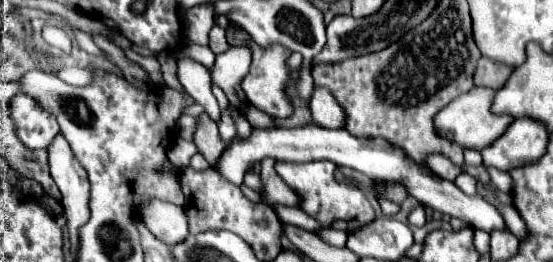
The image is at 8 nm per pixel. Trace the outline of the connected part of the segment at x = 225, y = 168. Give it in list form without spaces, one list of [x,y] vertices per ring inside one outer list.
[[[303,125],[303,127],[293,127],[293,129],[253,129],[249,137],[241,139],[239,135],[235,135],[229,143],[229,147],[219,155],[217,163],[215,163],[215,171],[235,183],[241,185],[244,175],[259,161],[263,159],[275,159],[275,161],[291,161],[291,163],[305,163],[305,161],[333,161],[337,165],[347,165],[353,167],[361,173],[365,173],[371,179],[379,179],[379,181],[395,181],[407,187],[409,195],[413,195],[415,199],[419,199],[419,203],[429,205],[441,213],[447,213],[451,217],[459,217],[461,221],[465,221],[469,227],[473,229],[481,229],[491,233],[493,229],[501,229],[505,231],[505,219],[499,213],[499,209],[491,203],[487,203],[481,197],[469,197],[465,195],[459,187],[455,187],[455,183],[445,181],[441,177],[437,177],[433,171],[415,165],[413,161],[409,161],[409,157],[403,155],[403,151],[391,143],[387,143],[385,139],[359,139],[353,137],[351,133],[347,133],[345,129],[325,129],[319,125]]]

